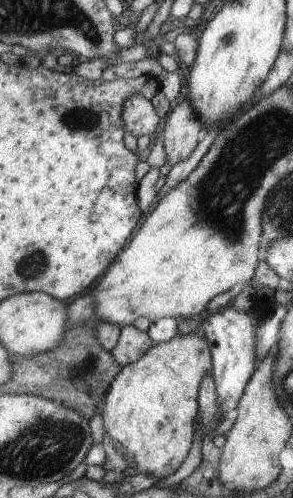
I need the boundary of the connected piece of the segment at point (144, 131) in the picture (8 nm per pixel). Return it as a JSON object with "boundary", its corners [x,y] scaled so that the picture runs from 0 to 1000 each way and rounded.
{"boundary":[[[502,191],[451,193],[420,219],[420,237],[437,267],[457,267],[464,275],[478,275],[478,271],[519,275],[532,259],[543,257],[539,221],[512,201],[512,193]]]}

